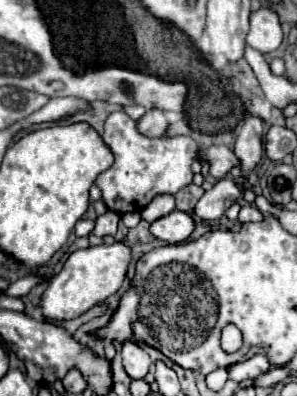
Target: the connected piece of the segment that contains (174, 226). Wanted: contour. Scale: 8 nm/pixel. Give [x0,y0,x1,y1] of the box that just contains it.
[150,209,196,243]

